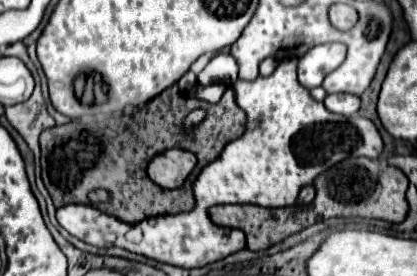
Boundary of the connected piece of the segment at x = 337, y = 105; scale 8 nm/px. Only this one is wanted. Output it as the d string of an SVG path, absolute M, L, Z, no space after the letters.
M327 95L323 103L329 111L339 115L355 115L361 107L361 101L357 95Z

